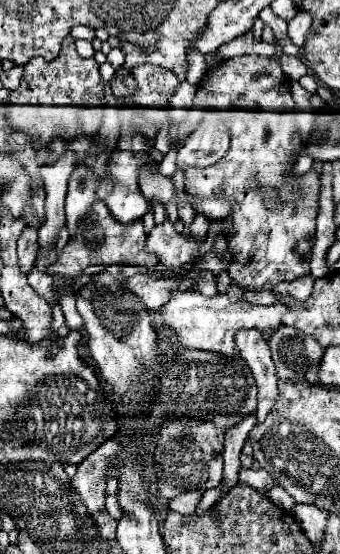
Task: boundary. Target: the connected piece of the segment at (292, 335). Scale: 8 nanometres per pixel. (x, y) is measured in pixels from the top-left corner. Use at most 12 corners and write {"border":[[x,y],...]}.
{"border":[[293,327],[268,341],[280,379],[303,379],[323,349]]}

